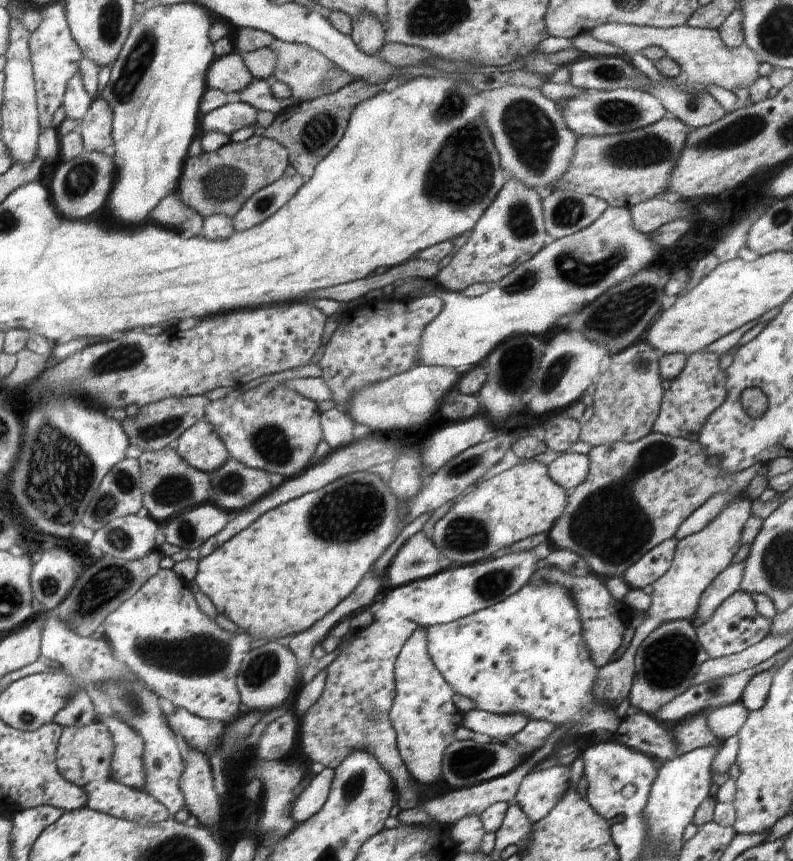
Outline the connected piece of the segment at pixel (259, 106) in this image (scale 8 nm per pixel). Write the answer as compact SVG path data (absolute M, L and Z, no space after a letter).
M254 79L254 82L242 90L234 94L235 100L250 104L257 110L266 110L274 114L284 113L287 109L294 106L296 100L293 97L288 97L286 100L278 100L276 96L272 96L269 80Z

